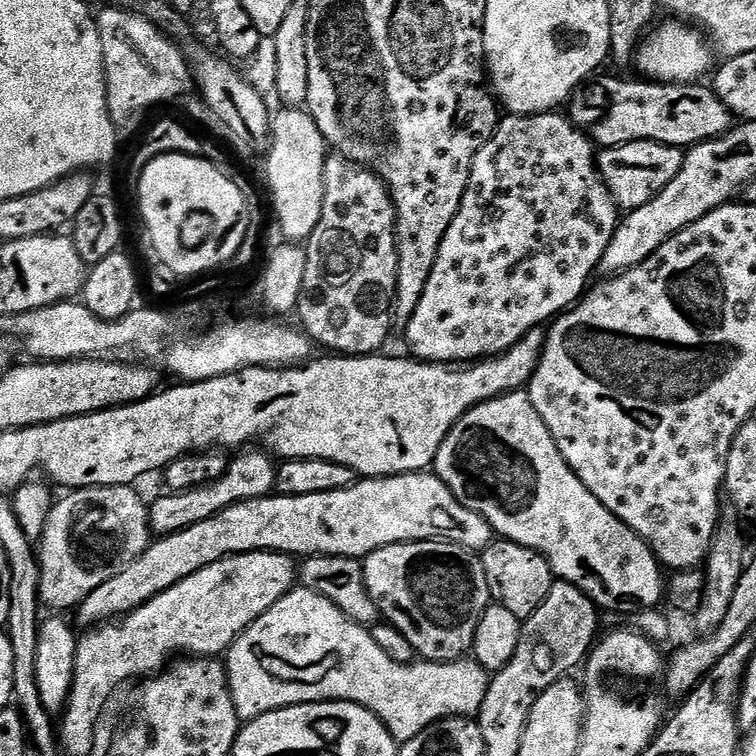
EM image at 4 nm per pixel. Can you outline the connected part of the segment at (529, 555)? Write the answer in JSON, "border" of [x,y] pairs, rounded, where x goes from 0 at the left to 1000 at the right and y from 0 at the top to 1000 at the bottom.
{"border":[[[656,712],[634,731],[634,738],[643,759],[647,790],[655,798],[669,802],[669,807],[675,807],[675,812],[680,812],[689,823],[704,815],[706,807],[712,807],[712,802],[717,802],[722,794],[722,786],[728,786],[733,763],[725,739],[717,733],[679,714]]]}

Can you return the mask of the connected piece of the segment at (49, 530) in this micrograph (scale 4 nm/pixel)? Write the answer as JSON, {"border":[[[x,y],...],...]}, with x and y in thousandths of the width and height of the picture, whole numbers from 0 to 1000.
{"border":[[[157,640],[156,643],[130,643],[128,646],[103,646],[85,653],[70,665],[58,705],[50,716],[50,750],[53,754],[53,798],[63,807],[99,806],[118,786],[151,765],[177,738],[194,728],[204,705],[196,690],[197,668],[190,667],[179,644]]]}

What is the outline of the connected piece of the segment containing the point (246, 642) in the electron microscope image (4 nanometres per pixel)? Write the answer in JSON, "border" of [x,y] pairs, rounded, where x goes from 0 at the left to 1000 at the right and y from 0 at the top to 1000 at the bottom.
{"border":[[[401,775],[388,776],[386,782],[380,783],[362,802],[357,802],[357,807],[352,807],[352,812],[343,815],[307,851],[307,856],[299,864],[299,882],[302,886],[302,910],[307,915],[307,927],[319,954],[327,955],[353,942],[382,937],[390,931],[422,931],[430,926],[456,926],[464,931],[479,934],[495,943],[507,955],[511,966],[525,981],[548,976],[563,960],[569,960],[581,952],[591,952],[595,947],[628,948],[635,940],[635,935],[643,921],[643,913],[646,911],[646,899],[643,898],[640,882],[630,877],[628,872],[624,870],[610,870],[606,873],[563,873],[556,870],[549,876],[541,876],[538,878],[521,876],[511,865],[511,860],[505,860],[505,854],[500,854],[500,849],[495,849],[491,835],[483,827],[468,824],[458,812],[452,812],[452,807],[447,807],[447,802],[442,802],[442,796],[426,791],[426,786],[413,783]]]}

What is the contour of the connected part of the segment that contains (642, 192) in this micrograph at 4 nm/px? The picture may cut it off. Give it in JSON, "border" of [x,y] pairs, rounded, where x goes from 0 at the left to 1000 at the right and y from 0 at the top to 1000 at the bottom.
{"border":[[[851,185],[798,197],[791,206],[791,221],[816,276],[835,278],[854,272],[854,267],[864,265],[876,250],[886,246],[903,213],[905,201],[901,197],[889,196],[885,190]]]}

